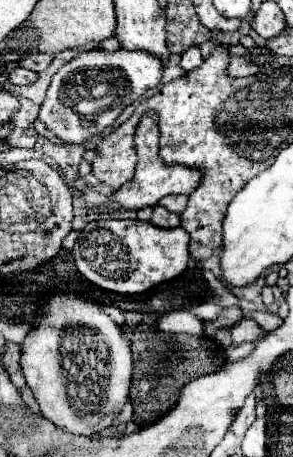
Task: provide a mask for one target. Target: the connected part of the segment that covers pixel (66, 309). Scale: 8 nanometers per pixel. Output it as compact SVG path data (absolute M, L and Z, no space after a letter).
M54 290L34 320L36 330L22 342L22 372L44 418L74 436L100 436L128 402L132 350L120 328L100 306L64 290Z

